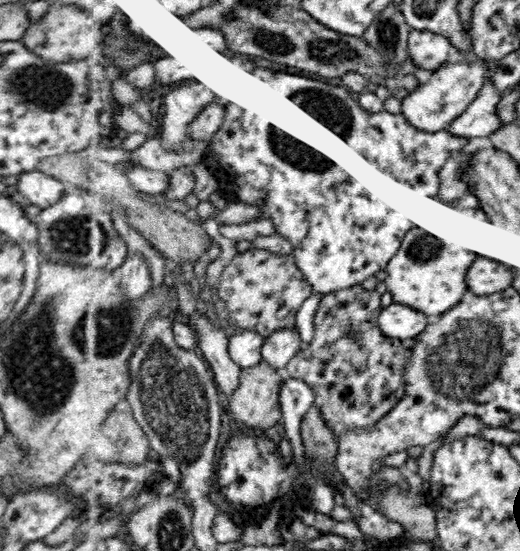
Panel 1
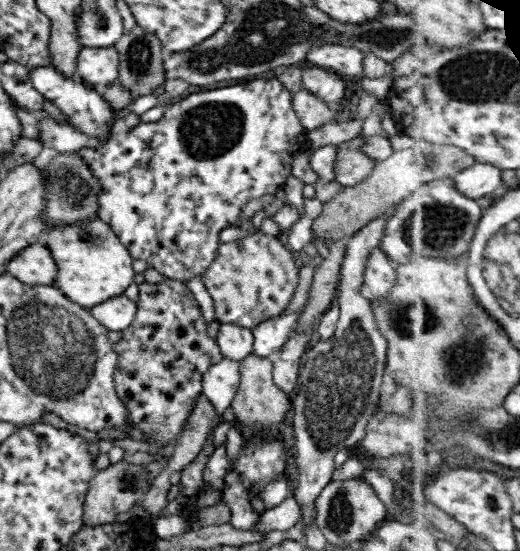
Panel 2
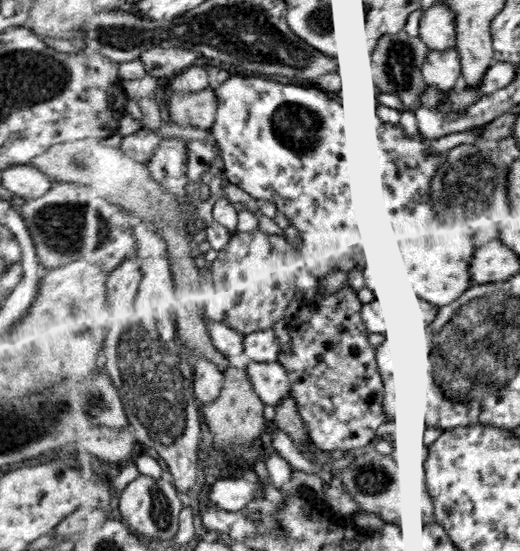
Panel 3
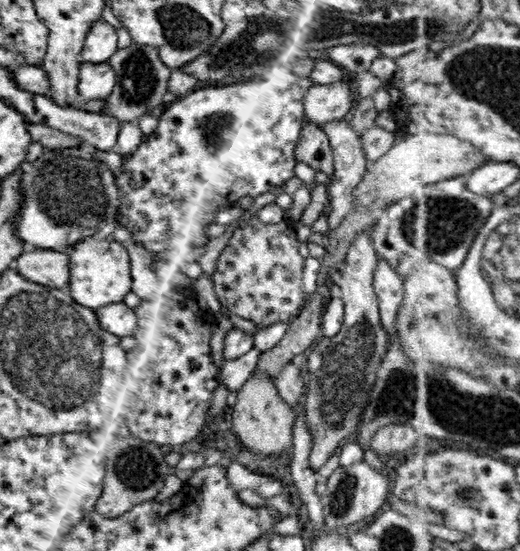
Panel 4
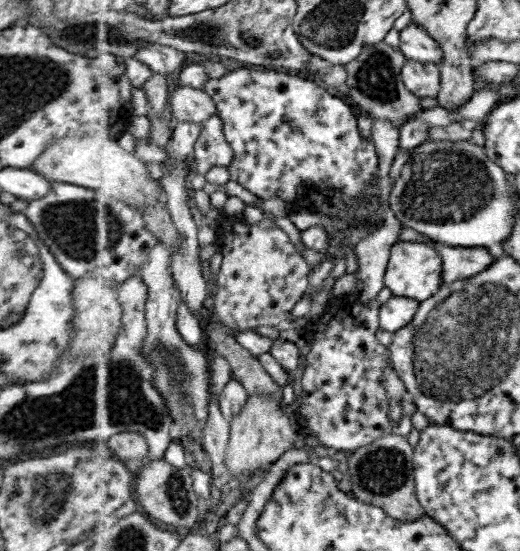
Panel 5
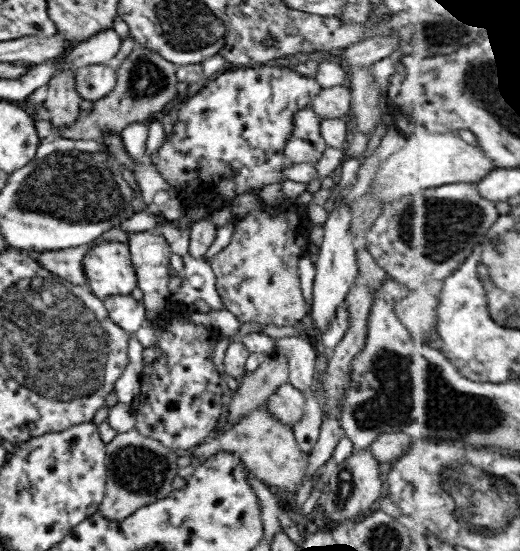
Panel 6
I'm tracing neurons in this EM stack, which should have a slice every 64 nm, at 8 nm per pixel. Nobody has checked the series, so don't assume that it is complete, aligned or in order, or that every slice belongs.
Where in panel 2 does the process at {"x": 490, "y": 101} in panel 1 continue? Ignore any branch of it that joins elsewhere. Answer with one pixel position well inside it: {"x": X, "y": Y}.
{"x": 66, "y": 139}

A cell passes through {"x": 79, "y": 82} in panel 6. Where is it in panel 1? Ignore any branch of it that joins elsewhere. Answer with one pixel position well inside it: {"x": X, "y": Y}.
{"x": 428, "y": 51}

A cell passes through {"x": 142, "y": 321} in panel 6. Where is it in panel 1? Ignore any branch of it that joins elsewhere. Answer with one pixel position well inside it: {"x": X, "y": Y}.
{"x": 398, "y": 322}

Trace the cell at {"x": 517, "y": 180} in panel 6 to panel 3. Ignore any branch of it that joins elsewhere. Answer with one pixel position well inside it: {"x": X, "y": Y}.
{"x": 20, "y": 181}

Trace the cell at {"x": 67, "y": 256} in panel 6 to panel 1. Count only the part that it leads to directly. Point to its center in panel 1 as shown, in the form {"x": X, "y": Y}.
{"x": 485, "y": 277}

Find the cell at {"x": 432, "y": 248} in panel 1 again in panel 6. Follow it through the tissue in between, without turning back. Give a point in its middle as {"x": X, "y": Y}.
{"x": 109, "y": 270}

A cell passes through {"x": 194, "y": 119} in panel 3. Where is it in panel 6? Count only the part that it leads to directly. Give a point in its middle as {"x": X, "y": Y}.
{"x": 335, "y": 103}

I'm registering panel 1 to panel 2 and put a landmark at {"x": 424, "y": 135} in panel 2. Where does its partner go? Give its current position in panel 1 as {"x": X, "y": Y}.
{"x": 89, "y": 145}

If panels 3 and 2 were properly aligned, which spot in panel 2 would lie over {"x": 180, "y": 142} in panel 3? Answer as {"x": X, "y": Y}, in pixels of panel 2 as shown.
{"x": 336, "y": 143}

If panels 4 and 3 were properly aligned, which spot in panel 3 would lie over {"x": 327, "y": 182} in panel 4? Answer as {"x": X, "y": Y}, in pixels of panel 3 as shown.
{"x": 194, "y": 186}

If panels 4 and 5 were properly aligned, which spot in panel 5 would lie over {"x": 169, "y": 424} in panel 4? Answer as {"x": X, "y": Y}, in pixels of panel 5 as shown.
{"x": 353, "y": 429}

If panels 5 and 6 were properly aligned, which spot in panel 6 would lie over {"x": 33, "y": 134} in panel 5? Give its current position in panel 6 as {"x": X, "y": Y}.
{"x": 486, "y": 134}

